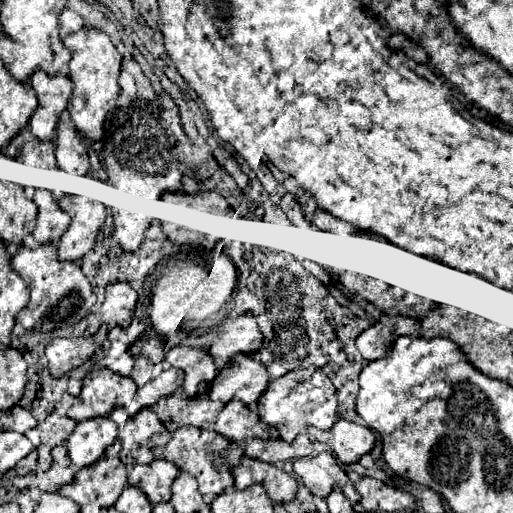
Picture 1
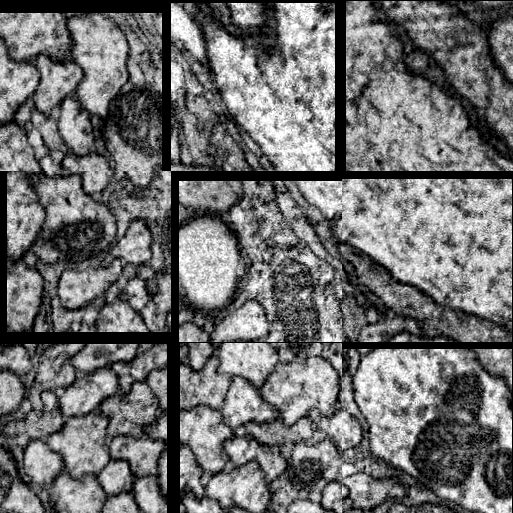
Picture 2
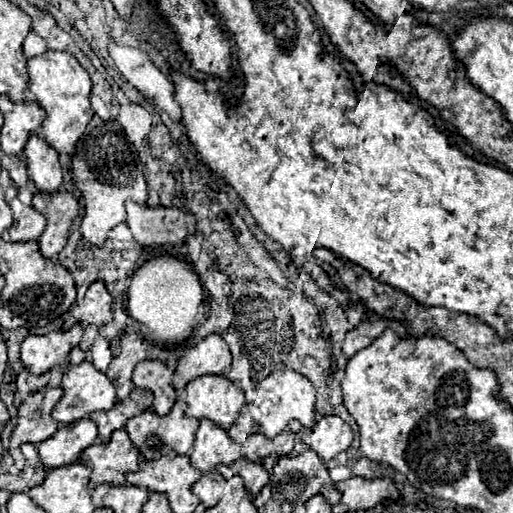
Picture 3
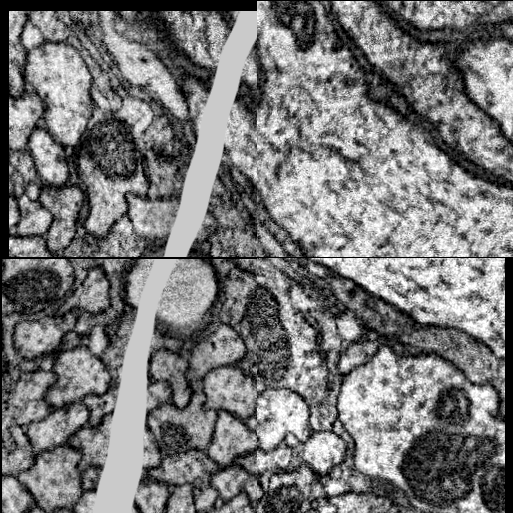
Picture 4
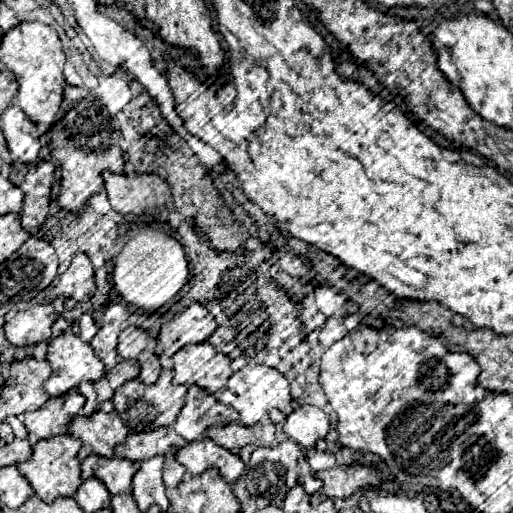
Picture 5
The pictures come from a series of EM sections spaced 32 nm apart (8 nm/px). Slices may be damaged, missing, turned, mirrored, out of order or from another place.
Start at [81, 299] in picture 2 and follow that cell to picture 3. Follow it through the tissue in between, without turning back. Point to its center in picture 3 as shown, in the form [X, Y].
[40, 354]

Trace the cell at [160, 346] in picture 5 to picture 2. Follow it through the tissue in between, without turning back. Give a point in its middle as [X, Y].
[250, 323]

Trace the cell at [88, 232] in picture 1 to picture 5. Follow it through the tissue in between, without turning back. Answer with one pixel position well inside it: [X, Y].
[36, 180]

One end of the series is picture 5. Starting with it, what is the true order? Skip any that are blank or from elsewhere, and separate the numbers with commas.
5, 4, 3, 2, 1

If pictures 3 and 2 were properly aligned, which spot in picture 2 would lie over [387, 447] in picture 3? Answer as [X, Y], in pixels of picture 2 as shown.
[396, 446]

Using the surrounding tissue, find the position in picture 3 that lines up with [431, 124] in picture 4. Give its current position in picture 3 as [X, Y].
[433, 109]

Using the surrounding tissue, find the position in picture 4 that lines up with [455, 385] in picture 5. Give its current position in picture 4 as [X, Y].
[477, 417]

